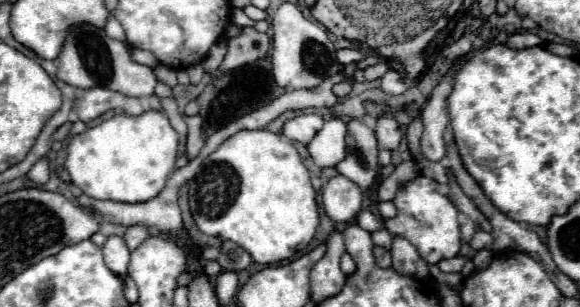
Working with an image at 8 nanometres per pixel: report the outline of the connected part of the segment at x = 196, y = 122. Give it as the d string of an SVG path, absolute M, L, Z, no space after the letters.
M184 116L184 120L188 124L188 160L194 160L204 146L202 118L200 116Z

